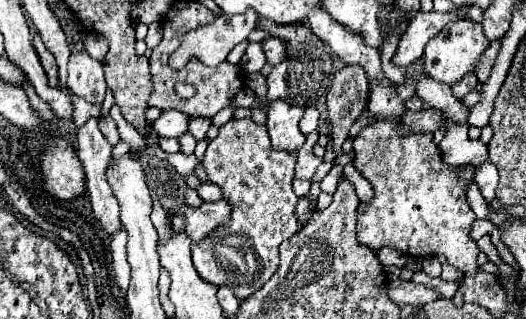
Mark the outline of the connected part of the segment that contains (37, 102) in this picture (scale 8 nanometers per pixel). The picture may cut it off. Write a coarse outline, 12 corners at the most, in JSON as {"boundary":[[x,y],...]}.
{"boundary":[[26,86],[30,102],[46,120],[54,118],[54,112],[46,106],[44,100],[36,96],[34,88]]}

